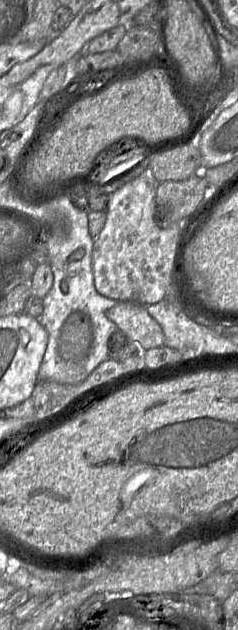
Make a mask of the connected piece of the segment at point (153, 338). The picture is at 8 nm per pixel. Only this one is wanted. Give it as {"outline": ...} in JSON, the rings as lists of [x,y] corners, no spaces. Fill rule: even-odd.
{"outline":[[[118,302],[107,311],[107,317],[129,340],[139,343],[145,350],[165,346],[165,335],[161,326],[144,305]]]}

